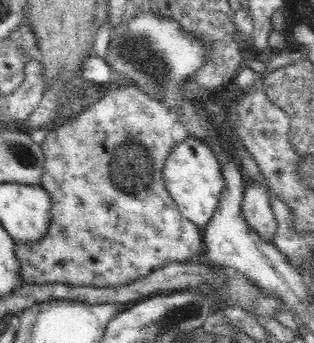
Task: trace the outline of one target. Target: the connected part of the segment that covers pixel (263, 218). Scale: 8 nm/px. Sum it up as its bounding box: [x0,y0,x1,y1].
[241,181,277,243]

